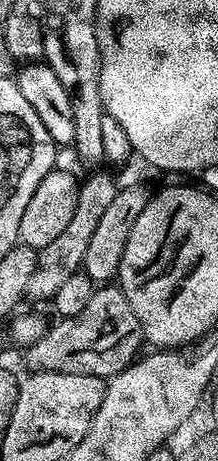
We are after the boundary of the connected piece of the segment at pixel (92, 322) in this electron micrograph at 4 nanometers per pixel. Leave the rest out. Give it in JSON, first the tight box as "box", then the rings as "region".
{"box":[24,286,144,378],"region":[[[118,286],[99,287],[81,314],[57,322],[59,324],[53,323],[47,329],[40,342],[25,349],[24,356],[30,372],[92,374],[109,378],[133,364],[139,355],[138,347],[144,344],[140,322],[136,314],[132,314],[132,306],[128,306],[128,298]]]}

